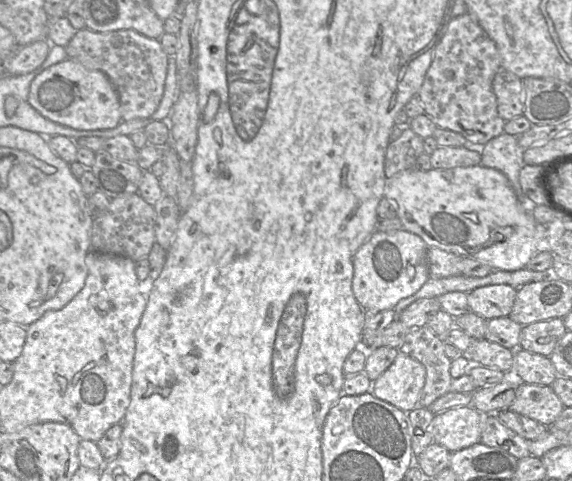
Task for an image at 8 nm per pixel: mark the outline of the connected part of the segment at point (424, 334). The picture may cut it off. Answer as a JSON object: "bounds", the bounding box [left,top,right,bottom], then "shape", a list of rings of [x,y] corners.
{"bounds":[398,326,452,408],"shape":[[[427,326],[411,329],[398,349],[419,361],[426,370],[425,384],[416,407],[427,408],[450,391],[452,360],[445,354],[445,342]]]}

